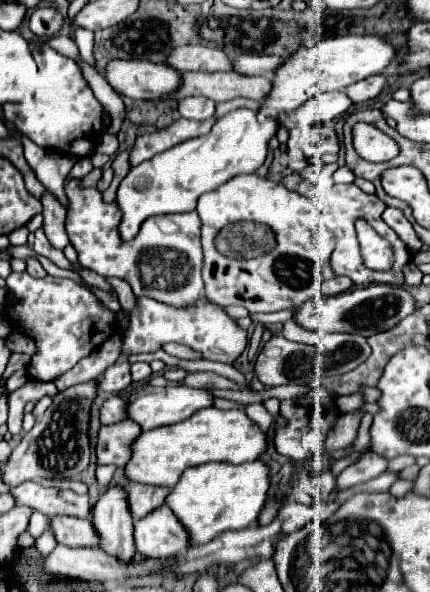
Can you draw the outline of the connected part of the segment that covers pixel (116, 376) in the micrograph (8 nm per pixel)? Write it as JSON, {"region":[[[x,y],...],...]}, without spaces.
{"region":[[[115,362],[111,364],[99,378],[97,378],[97,386],[105,392],[117,394],[121,390],[125,390],[131,384],[131,374],[129,374],[129,362]]]}

